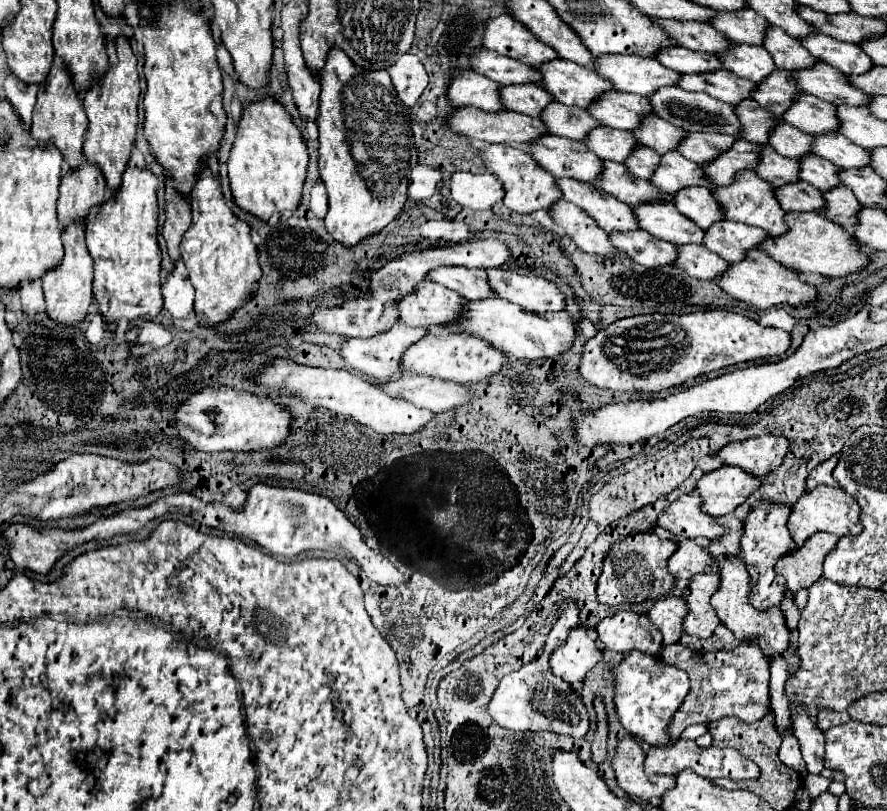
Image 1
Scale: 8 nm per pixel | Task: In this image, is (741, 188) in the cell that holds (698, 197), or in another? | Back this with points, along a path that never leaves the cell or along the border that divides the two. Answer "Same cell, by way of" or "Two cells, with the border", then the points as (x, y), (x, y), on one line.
Two cells, with the border (712, 191), (712, 195), (719, 201), (720, 207), (723, 207), (723, 210), (725, 211), (725, 219)

